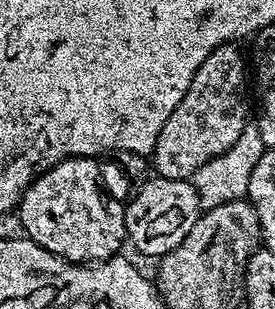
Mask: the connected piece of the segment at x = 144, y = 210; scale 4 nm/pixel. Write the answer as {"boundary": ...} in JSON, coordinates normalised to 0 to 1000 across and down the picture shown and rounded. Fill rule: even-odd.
{"boundary":[[[556,573],[491,618],[480,657],[462,657],[451,683],[451,741],[469,786],[495,793],[509,822],[593,828],[618,819],[662,777],[676,751],[705,738],[735,689],[727,638],[695,586],[622,589],[611,576]]]}

